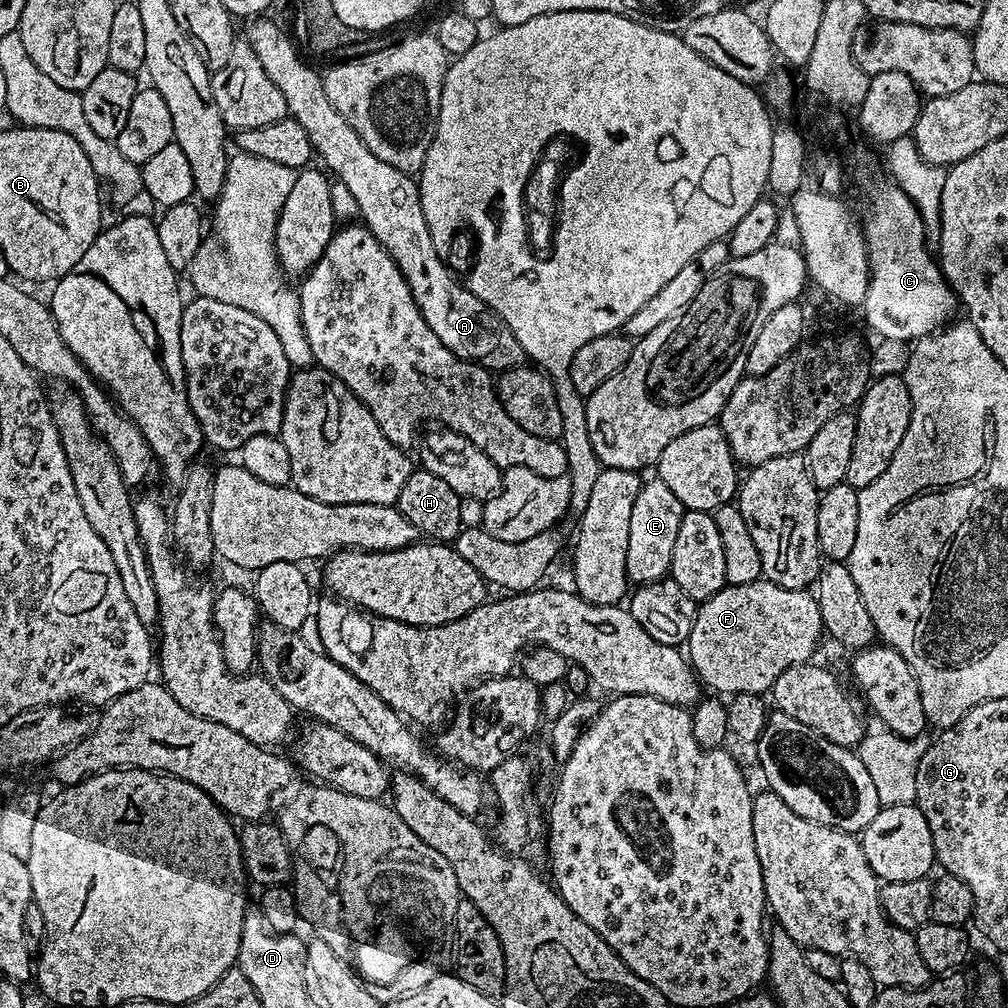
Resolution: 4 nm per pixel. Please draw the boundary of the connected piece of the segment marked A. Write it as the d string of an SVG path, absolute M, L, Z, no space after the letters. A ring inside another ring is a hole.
M256 18L249 23L252 25L246 33L248 45L262 62L262 68L274 86L278 86L282 98L286 98L288 116L296 120L302 130L306 130L312 151L321 160L319 163L335 177L338 184L340 179L341 186L352 195L364 227L374 234L374 238L378 238L390 258L394 258L398 270L402 270L410 286L410 294L414 294L414 302L422 318L426 318L426 326L434 330L434 335L442 341L446 350L458 358L487 368L493 374L521 367L526 357L510 326L506 326L497 312L479 300L461 281L459 284L452 277L453 269L438 254L434 238L430 238L430 226L426 226L426 214L422 214L417 177L370 154L366 142L358 138L354 126L350 126L350 122L346 122L346 118L334 110L330 98L326 98L323 75L319 71L316 73L303 60L305 57L298 51L289 33L287 36L274 21L264 19L268 18Z

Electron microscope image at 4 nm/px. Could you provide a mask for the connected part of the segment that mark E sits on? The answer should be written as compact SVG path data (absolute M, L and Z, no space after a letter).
M658 478L645 479L638 490L638 498L634 498L634 510L630 510L630 542L626 546L626 570L629 581L633 585L652 584L655 580L665 579L671 573L674 558L674 542L678 539L678 526L682 526L682 518L686 511L678 497L670 491L670 486Z

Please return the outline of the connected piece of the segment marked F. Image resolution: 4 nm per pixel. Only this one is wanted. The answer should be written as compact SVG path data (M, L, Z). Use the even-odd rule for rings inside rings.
M761 578L745 584L728 584L697 607L694 626L686 641L686 656L697 677L716 691L713 693L764 694L784 670L790 670L790 666L809 663L815 657L812 655L816 652L816 643L824 631L822 614L819 613L818 602L811 591L783 588Z

